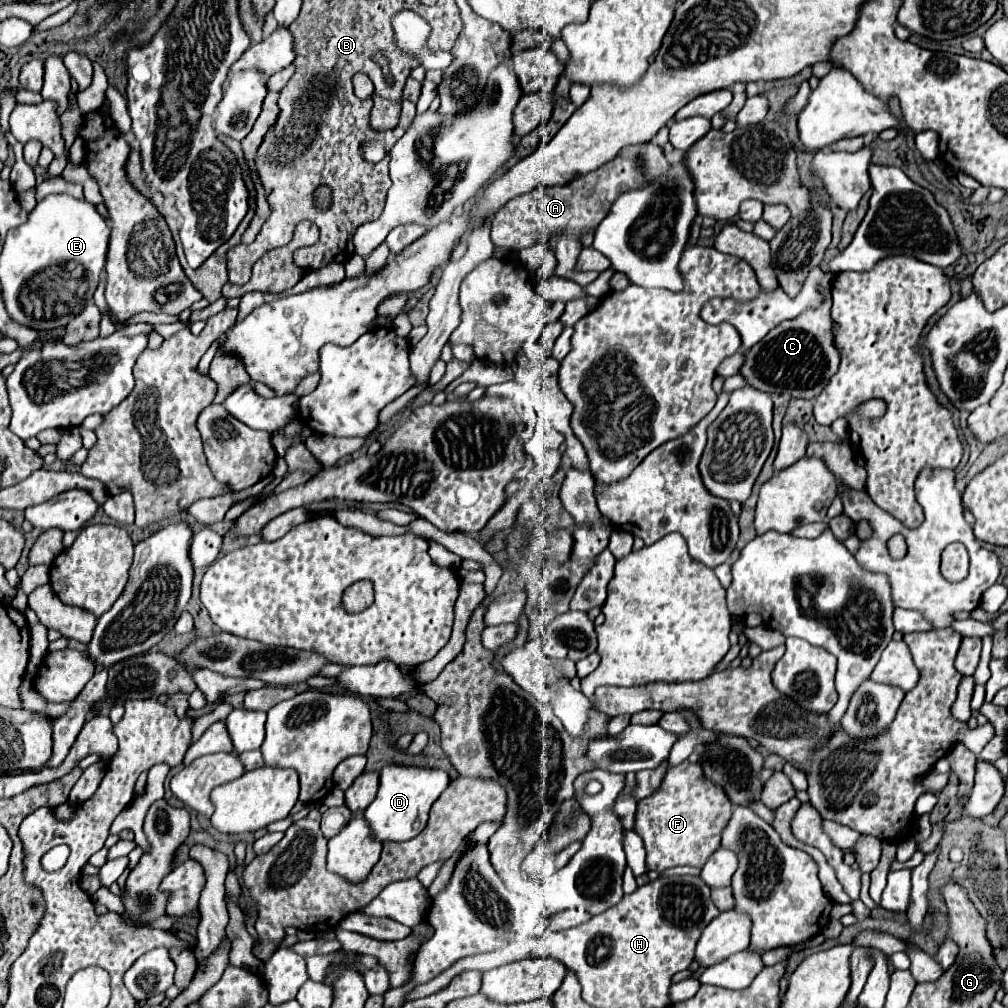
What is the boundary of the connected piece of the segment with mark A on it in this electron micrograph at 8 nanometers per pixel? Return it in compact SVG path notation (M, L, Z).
M653 140L645 144L631 144L625 146L615 160L603 164L595 172L589 172L585 176L579 176L563 186L537 186L529 194L521 194L517 198L511 198L493 218L491 224L491 240L499 248L507 248L513 252L519 252L523 248L531 248L537 244L543 236L549 236L549 244L557 258L557 276L571 278L581 286L591 284L599 273L575 272L573 266L577 262L579 252L583 250L581 236L583 234L595 234L599 224L609 214L613 202L635 188L647 186L657 180L657 176L663 176L671 164L663 156L661 146L657 146Z

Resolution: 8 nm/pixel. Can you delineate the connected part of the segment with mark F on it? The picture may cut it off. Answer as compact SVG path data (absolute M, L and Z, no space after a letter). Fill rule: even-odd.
M689 760L669 766L659 790L643 798L637 804L635 832L643 838L647 850L647 868L663 872L671 866L695 866L703 868L713 850L721 844L721 830L733 812L733 802L725 790L713 784L701 770L699 764Z

